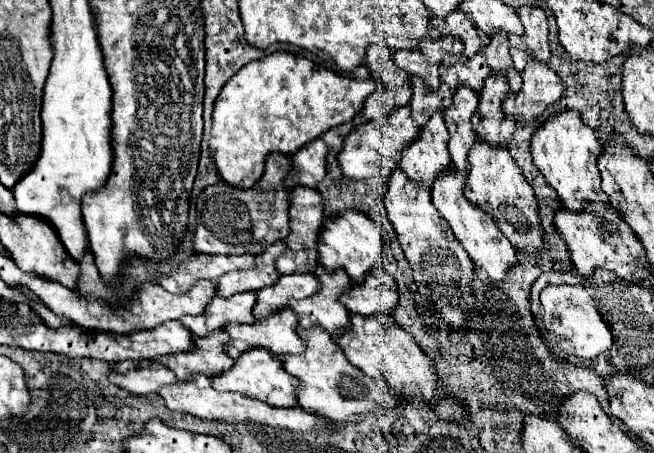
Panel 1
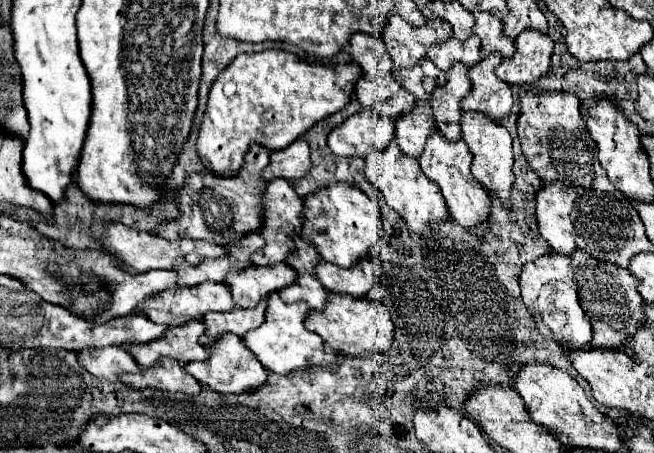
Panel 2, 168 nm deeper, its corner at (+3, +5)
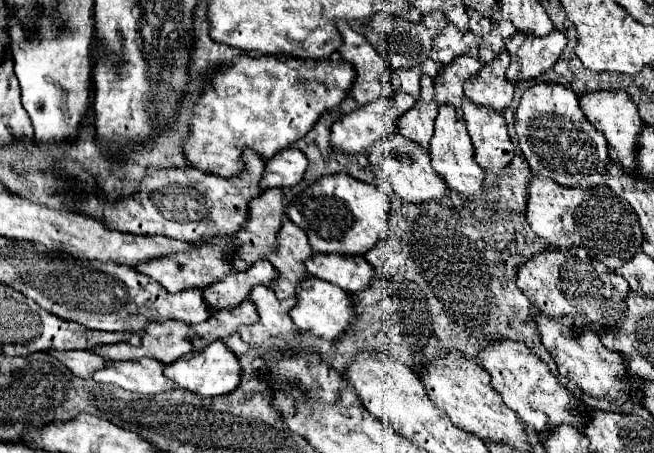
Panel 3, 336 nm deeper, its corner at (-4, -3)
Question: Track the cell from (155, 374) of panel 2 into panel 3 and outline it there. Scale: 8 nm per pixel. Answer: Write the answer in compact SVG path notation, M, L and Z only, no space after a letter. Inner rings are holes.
M143 358L139 362L113 362L107 360L101 370L97 370L93 376L97 382L115 384L129 392L137 392L143 396L163 394L167 390L173 390L173 382L169 382L163 376L163 364L153 358Z

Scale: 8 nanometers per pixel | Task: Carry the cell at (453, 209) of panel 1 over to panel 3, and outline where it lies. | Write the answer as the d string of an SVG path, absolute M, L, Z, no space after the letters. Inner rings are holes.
M449 104L439 106L439 114L435 118L435 134L429 144L429 154L431 154L431 166L441 174L445 184L451 190L457 190L463 196L477 196L481 194L483 188L483 170L475 162L473 154L473 144L465 128L465 120L457 118L455 108Z

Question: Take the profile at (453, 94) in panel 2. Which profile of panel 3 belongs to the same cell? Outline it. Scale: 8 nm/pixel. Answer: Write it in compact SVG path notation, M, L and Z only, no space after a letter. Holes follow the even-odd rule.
M467 54L453 58L449 66L443 66L437 74L435 82L435 102L437 104L451 104L457 110L457 116L461 116L461 100L463 100L463 84L473 72L477 72L483 64L479 58L471 58Z

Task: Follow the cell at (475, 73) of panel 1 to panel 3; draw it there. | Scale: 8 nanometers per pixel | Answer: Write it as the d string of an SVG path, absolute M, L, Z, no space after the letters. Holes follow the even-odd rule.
M447 24L435 38L433 38L433 48L429 58L439 60L441 64L449 64L457 54L469 54L477 56L477 46L479 38L471 32L461 32L457 26Z

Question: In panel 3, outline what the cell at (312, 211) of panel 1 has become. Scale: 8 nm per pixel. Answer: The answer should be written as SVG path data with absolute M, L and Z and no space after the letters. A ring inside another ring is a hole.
M279 188L263 190L249 202L249 220L241 232L235 232L235 240L241 244L233 252L235 270L247 270L275 248L283 214L283 192Z

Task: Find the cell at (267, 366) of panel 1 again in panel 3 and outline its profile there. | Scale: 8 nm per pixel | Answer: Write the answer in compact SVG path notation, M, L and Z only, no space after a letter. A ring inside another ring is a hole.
M219 340L211 342L207 348L199 352L191 352L181 356L177 362L171 362L165 366L163 374L173 380L179 388L201 394L201 396L221 396L233 392L237 388L237 382L241 382L241 368L235 358L235 354Z

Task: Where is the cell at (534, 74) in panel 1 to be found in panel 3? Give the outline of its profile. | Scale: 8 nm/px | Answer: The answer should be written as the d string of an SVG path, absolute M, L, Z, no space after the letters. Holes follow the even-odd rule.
M553 28L547 36L531 36L527 32L517 32L511 38L505 38L505 48L511 56L511 64L507 68L509 82L531 80L541 72L551 68L561 56L567 38L563 32Z

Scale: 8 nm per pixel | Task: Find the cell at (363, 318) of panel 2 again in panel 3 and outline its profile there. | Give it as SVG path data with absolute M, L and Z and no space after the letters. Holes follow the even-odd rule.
M307 276L303 282L297 284L295 296L297 296L297 304L289 310L289 316L301 332L311 332L325 340L341 338L341 334L347 332L349 322L353 318L353 302L351 296L345 294L339 286L333 286L321 278Z

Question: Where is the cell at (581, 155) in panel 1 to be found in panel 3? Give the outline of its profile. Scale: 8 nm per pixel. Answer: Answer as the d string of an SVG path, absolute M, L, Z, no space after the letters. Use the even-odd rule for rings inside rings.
M561 84L529 86L515 110L515 132L519 146L533 174L547 176L567 188L593 188L603 184L605 162L609 160L607 140L597 132L579 108L579 98L573 90Z

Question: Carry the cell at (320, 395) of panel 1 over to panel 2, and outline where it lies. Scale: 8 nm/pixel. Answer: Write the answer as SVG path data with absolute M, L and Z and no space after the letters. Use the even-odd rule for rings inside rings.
M270 294L266 322L244 336L246 346L256 354L256 358L264 368L280 376L288 376L292 372L308 370L310 366L328 366L338 360L338 354L332 350L326 350L322 338L304 326L308 312L310 312L310 306L306 306L306 302L296 302L294 306L286 306L278 294Z

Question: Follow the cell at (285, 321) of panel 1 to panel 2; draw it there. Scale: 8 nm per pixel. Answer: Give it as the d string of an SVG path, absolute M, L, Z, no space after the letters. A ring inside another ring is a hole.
M262 298L262 302L254 308L254 310L242 310L236 308L232 312L214 312L214 314L206 314L204 322L206 322L206 336L214 340L218 340L222 334L236 334L242 336L248 330L258 328L264 320L266 320L266 306L268 306L268 298Z

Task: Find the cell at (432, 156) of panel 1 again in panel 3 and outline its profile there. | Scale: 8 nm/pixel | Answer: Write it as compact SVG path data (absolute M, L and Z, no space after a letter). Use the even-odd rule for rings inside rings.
M423 76L421 96L415 102L415 106L397 120L397 128L405 138L427 148L433 138L435 116L437 116L437 102L433 100L433 80L429 76Z

